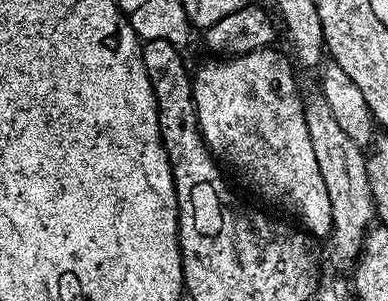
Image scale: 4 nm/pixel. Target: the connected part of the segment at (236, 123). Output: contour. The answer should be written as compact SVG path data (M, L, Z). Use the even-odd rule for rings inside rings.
M276 48L253 49L238 57L213 59L202 67L192 78L193 102L197 108L197 122L205 140L205 146L218 162L230 165L239 176L261 197L290 209L298 217L300 224L314 238L328 238L333 232L331 199L327 195L327 183L319 171L315 160L315 150L311 147L311 131L307 131L303 92L297 86L293 74L294 62L276 53Z

